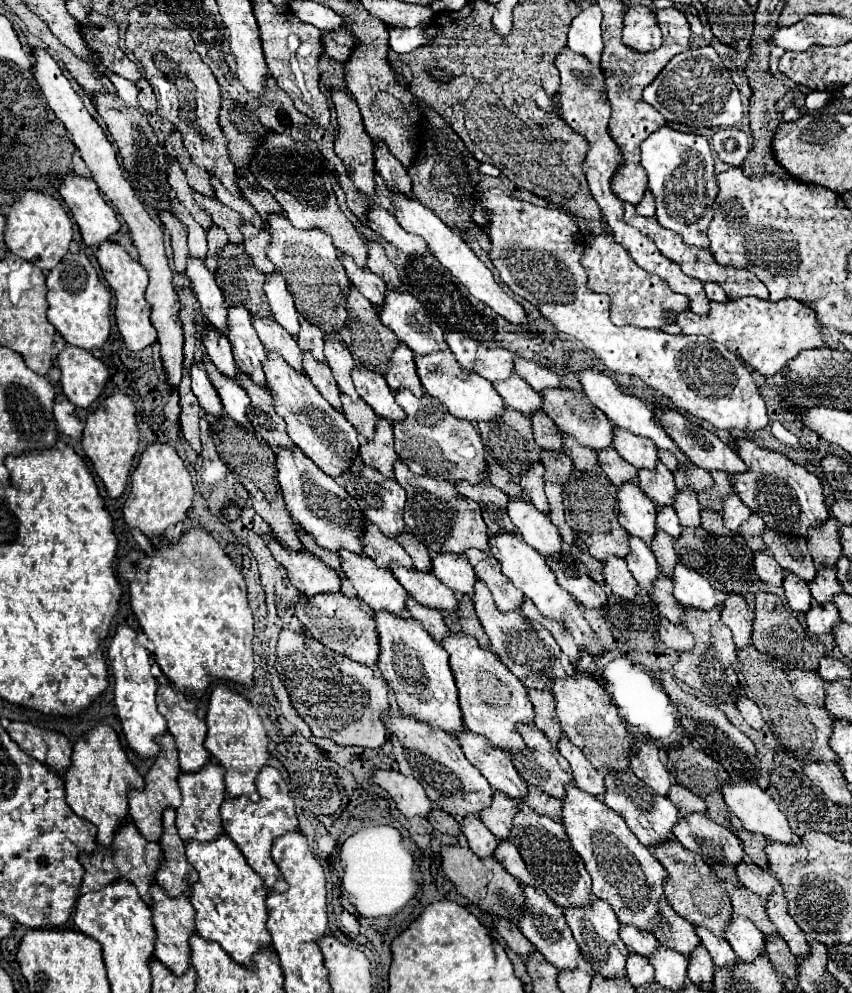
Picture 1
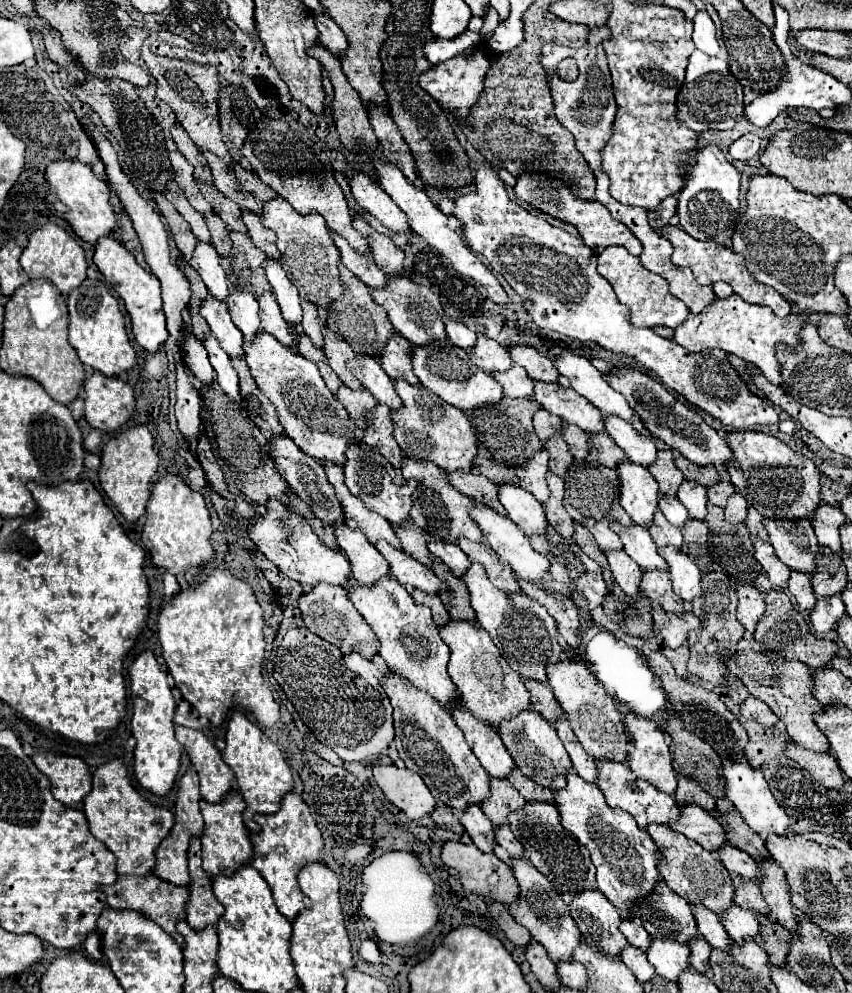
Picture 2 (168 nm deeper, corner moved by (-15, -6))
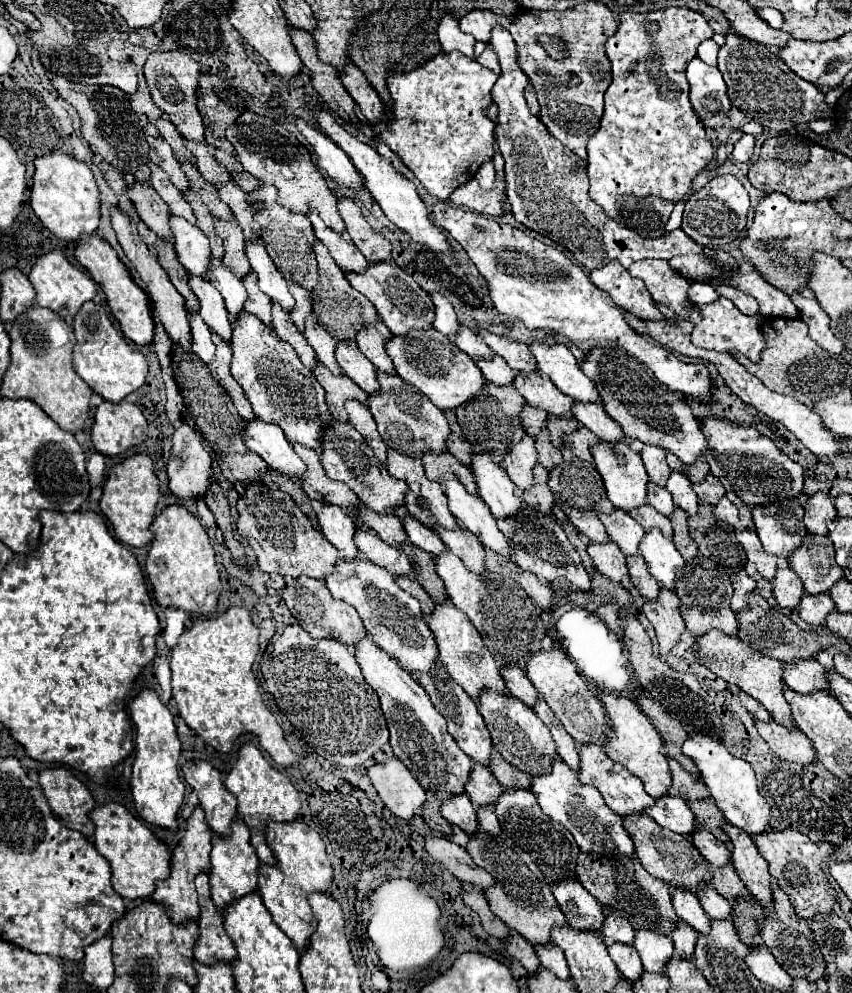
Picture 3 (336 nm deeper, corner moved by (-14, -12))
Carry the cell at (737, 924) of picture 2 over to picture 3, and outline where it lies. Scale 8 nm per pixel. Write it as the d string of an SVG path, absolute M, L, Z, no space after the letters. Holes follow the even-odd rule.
M706 888L706 890L696 892L696 896L698 896L702 908L706 910L706 914L710 918L714 918L714 920L732 920L732 916L734 916L732 904L726 898L722 898L716 890Z

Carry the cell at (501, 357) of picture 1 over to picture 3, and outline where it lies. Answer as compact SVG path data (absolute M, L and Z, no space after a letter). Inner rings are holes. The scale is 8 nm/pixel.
M460 328L458 330L458 334L456 334L456 346L462 350L462 352L466 352L472 360L488 360L488 358L492 358L494 356L494 352L490 350L490 346L478 336L478 334L474 334L470 328Z

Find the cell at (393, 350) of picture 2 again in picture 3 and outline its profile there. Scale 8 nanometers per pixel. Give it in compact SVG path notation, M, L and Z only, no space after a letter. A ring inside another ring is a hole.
M378 320L372 328L360 330L356 336L358 348L360 352L376 366L378 372L386 372L386 374L396 374L394 372L394 364L390 360L390 356L386 356L386 340L392 338L392 332L386 328L386 324L382 320Z

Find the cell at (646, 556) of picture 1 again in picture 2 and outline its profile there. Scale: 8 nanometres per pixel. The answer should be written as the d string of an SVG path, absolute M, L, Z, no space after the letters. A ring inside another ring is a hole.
M611 520L609 528L615 530L615 534L623 540L623 550L643 568L643 570L665 570L665 562L663 558L657 554L657 546L649 536L649 530L645 526L639 524L631 524L631 526L621 526L619 522Z

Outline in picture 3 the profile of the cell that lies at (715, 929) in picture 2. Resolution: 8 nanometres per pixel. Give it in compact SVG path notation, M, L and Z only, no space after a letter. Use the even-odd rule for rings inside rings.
M672 888L672 898L674 898L674 910L678 914L680 920L684 920L686 924L690 924L696 932L700 934L708 934L710 932L710 918L706 916L702 904L698 902L698 898L682 888Z

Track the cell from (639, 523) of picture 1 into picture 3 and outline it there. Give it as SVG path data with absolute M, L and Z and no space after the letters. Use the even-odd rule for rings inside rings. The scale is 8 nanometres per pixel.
M602 442L600 446L592 448L594 454L594 464L600 476L604 478L604 488L608 494L608 500L624 512L630 512L634 508L640 508L646 504L646 486L648 486L648 474L646 468L640 460L640 454L634 452L626 444L606 444Z

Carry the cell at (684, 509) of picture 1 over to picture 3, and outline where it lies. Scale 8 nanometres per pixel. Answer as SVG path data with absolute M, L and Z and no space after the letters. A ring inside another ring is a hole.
M672 472L670 478L668 478L666 488L670 490L670 494L674 498L674 504L678 508L682 508L688 516L696 516L698 514L698 496L692 490L690 480L682 472Z

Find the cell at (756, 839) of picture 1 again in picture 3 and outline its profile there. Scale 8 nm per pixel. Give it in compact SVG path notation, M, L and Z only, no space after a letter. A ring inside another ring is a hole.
M698 800L698 802L690 802L688 806L696 816L698 828L702 830L712 832L726 824L726 818L722 816L722 812L718 812L718 806L714 804L714 800Z

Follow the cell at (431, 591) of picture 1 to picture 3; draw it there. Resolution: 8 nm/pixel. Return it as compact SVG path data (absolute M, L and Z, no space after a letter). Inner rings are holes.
M356 530L356 546L366 554L366 558L380 568L386 568L392 576L412 576L412 564L402 550L396 550L382 542L382 538L372 530Z

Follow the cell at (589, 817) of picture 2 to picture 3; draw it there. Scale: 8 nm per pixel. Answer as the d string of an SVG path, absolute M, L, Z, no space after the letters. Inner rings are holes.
M560 758L554 760L550 774L532 778L532 792L536 794L542 812L548 814L550 820L556 820L558 824L566 826L582 852L592 856L634 856L634 842L630 840L622 818L606 806L602 794L596 788L584 786L578 780L578 774L570 770Z

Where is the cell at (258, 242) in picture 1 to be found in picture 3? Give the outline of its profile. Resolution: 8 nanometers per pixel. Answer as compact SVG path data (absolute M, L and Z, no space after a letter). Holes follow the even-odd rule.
M230 182L230 184L226 184L226 186L218 186L218 194L220 194L220 198L230 206L230 210L232 210L234 218L238 220L238 224L244 224L244 226L242 226L244 236L246 236L246 238L260 238L262 232L260 232L258 228L252 228L256 222L254 222L254 218L252 218L250 206L248 206L248 202L246 202L246 194L244 194L234 182Z

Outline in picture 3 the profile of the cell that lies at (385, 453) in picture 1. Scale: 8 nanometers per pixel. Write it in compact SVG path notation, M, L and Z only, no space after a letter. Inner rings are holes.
M348 400L346 402L346 410L348 410L348 416L350 416L350 424L368 440L368 444L374 450L376 458L382 464L386 464L386 450L388 450L388 446L384 444L384 440L380 438L380 434L376 430L376 422L370 416L370 408L360 404L358 400Z

